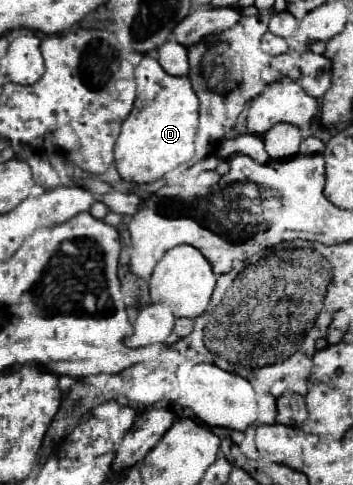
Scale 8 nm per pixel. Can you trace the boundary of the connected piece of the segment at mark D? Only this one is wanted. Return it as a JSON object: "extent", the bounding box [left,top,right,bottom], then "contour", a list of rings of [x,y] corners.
{"extent":[115,55,199,185],"contour":[[[145,55],[135,67],[135,87],[137,99],[133,111],[123,121],[115,141],[115,169],[123,181],[143,185],[163,179],[165,173],[195,155],[193,139],[197,133],[199,99],[191,89],[189,77],[167,75],[151,55]]]}

